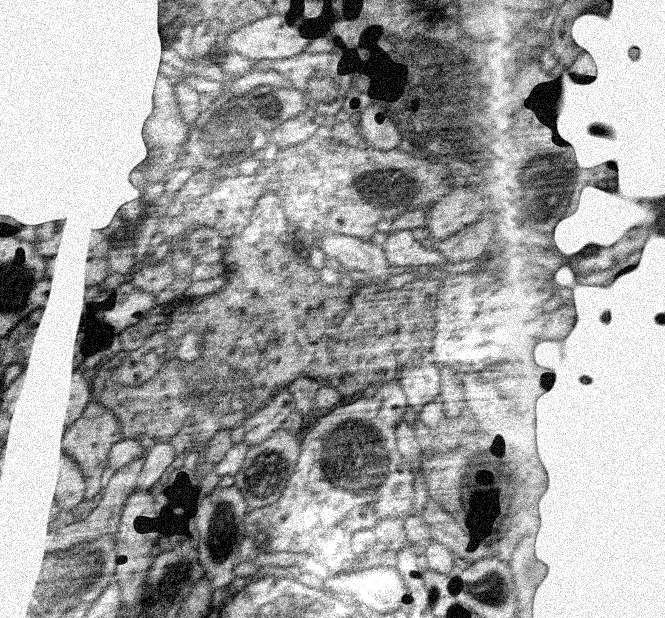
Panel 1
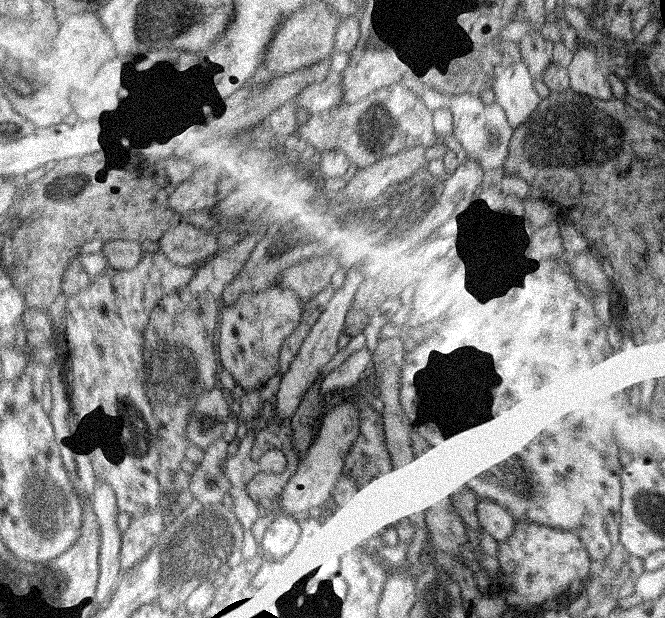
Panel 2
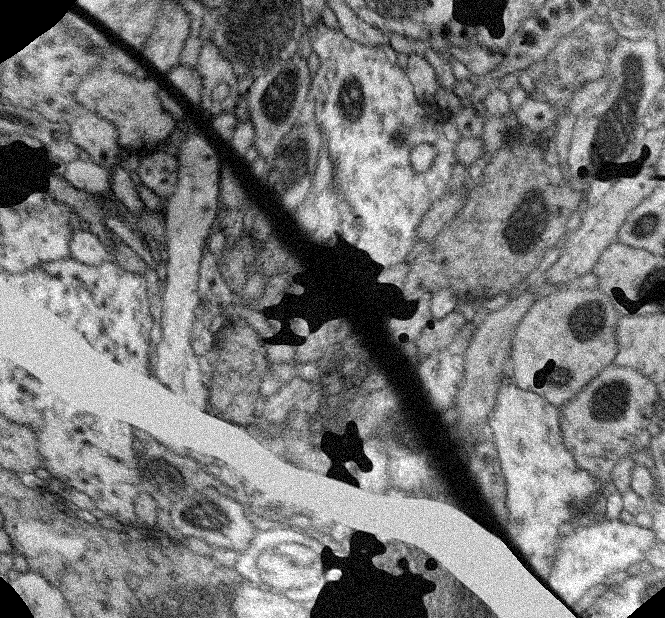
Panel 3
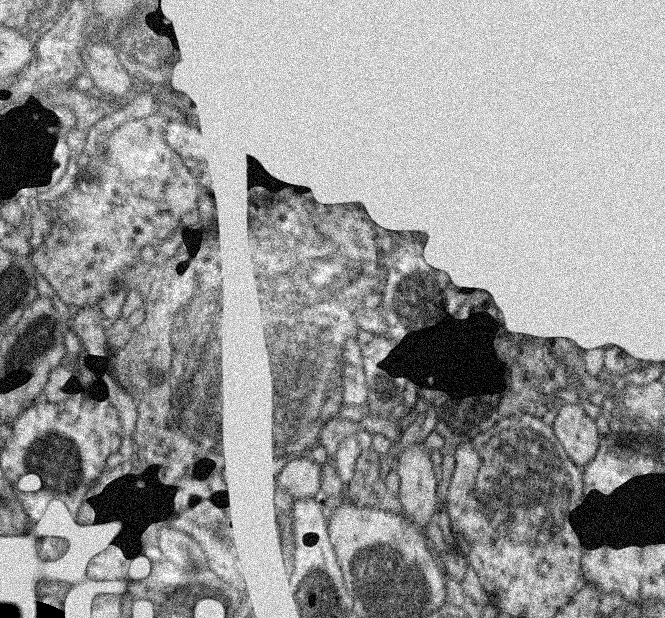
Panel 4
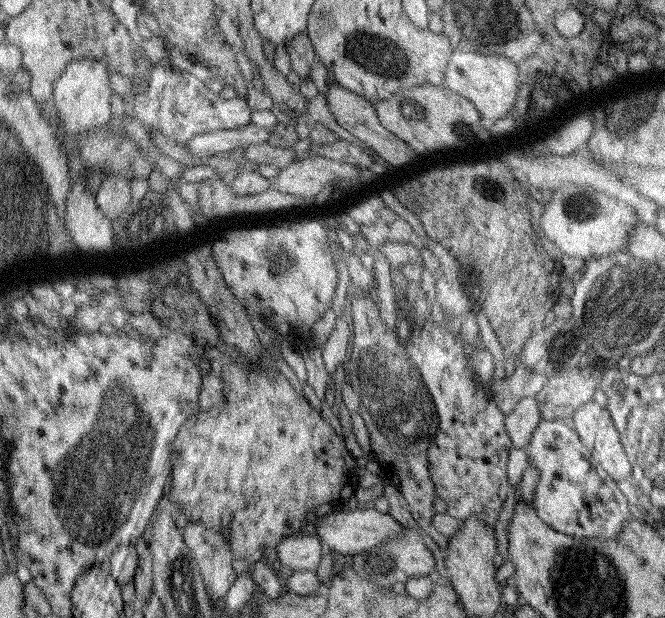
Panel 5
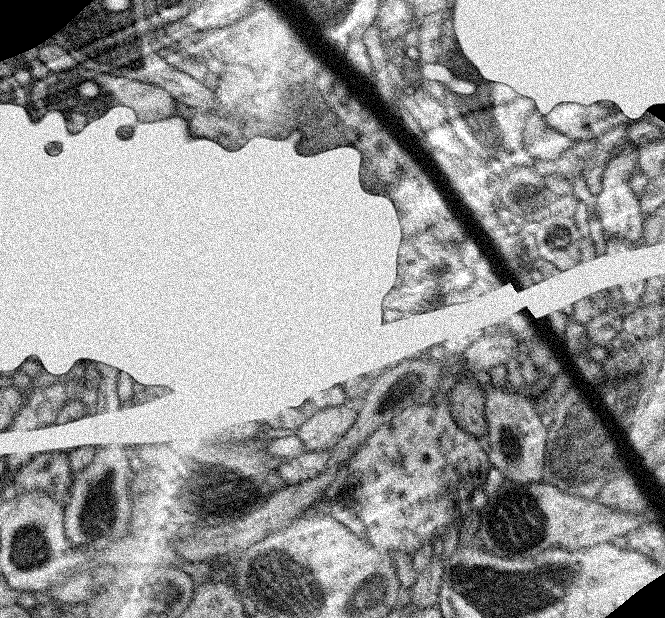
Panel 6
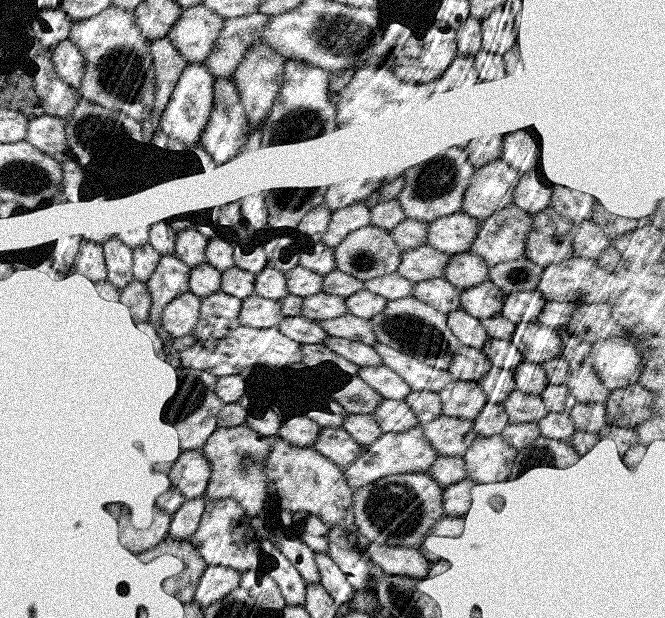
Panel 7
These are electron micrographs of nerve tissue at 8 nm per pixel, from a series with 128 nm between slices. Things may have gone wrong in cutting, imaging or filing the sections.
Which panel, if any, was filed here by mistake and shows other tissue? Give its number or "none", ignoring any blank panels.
7

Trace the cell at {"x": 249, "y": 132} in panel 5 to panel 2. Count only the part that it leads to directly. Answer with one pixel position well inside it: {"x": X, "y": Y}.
{"x": 318, "y": 97}

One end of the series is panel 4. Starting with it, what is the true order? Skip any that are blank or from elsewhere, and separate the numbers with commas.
4, 6, 1, 3, 2, 5

